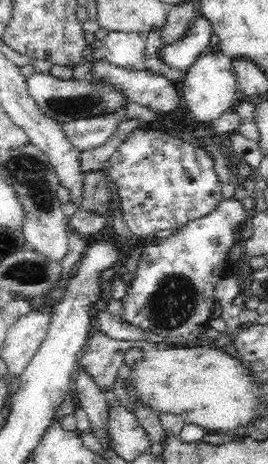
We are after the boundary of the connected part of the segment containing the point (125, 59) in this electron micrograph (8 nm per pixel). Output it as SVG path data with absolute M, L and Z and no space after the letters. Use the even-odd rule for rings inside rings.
M109 32L100 44L104 60L117 67L143 69L145 37L137 33Z

